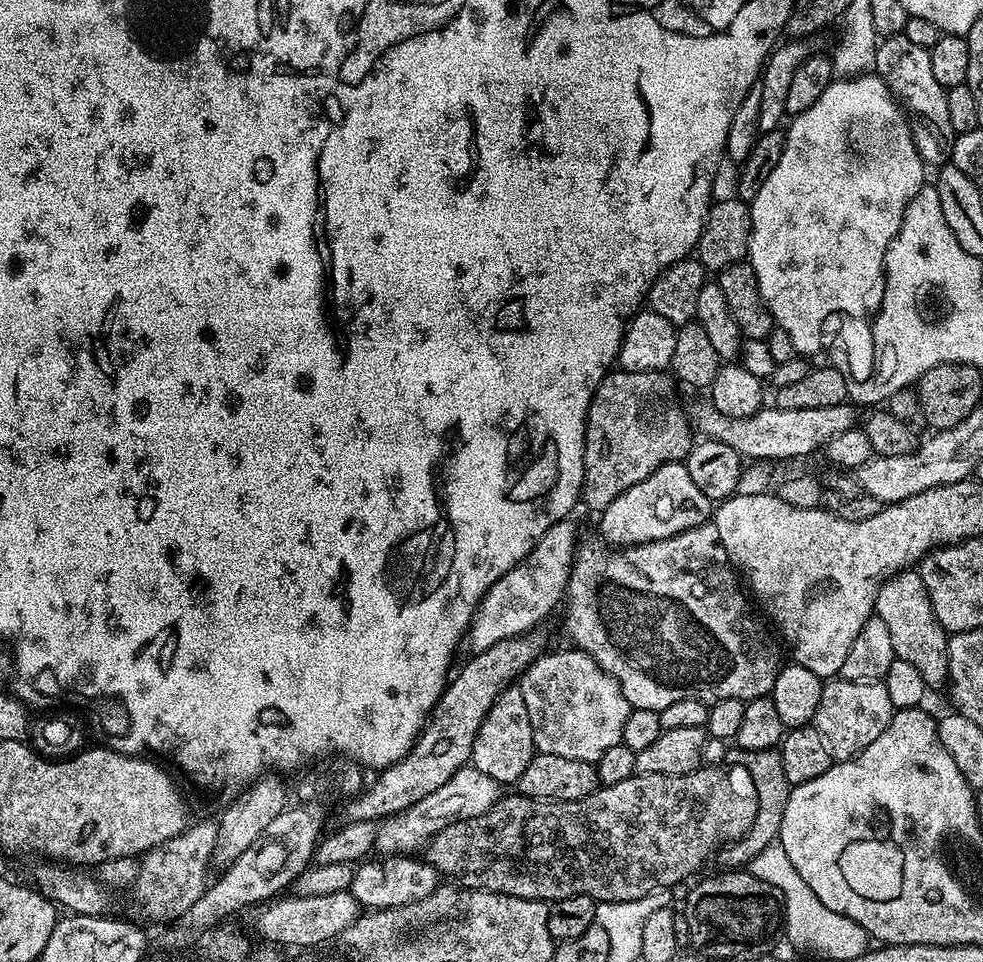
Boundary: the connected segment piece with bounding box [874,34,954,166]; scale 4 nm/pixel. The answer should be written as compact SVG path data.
M902 34L885 36L876 46L874 72L875 75L881 76L888 83L888 89L892 91L892 95L897 97L906 109L912 126L912 137L918 146L918 154L924 159L925 165L943 166L949 163L954 139L954 133L950 126L950 109L946 106L946 89L938 82L938 78L934 78L929 49L917 46L914 42L910 42L910 38L906 38Z

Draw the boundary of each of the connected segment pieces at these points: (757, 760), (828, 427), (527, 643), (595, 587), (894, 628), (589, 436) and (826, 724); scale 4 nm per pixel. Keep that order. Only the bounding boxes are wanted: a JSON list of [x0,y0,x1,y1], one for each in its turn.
[[718,746,792,870],[690,402,857,462],[343,626,549,822],[562,523,782,713],[874,570,949,689],[580,371,690,514],[814,678,893,761]]

